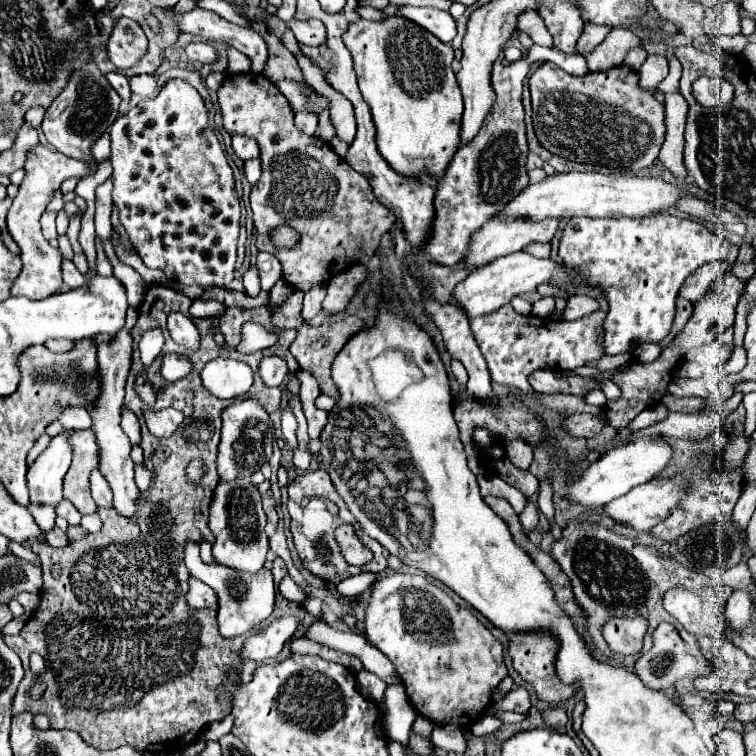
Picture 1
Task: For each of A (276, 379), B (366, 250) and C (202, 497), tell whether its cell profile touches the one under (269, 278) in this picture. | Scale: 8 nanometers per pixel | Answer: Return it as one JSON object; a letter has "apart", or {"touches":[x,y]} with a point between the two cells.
{"A":"apart","B":{"touches":[277,258]},"C":{"touches":[275,283]}}

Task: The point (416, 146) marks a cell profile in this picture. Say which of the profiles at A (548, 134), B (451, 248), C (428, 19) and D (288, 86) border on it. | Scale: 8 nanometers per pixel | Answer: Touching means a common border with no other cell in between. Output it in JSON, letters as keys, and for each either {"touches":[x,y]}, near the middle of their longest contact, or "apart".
{"A":"apart","B":{"touches":[448,166]},"C":{"touches":[423,28]},"D":"apart"}

